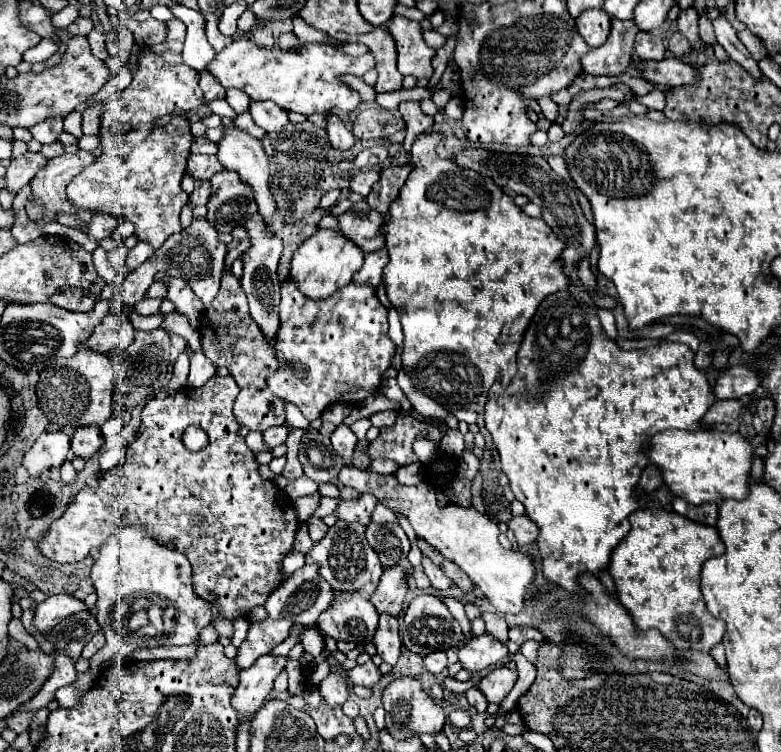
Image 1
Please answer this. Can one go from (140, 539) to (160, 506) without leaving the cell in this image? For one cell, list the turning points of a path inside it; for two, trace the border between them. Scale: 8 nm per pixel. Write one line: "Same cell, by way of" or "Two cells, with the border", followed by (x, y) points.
Two cells, with the border (96, 551), (120, 527), (133, 524), (141, 525), (153, 536), (156, 536), (165, 546), (185, 553), (192, 566), (193, 588), (198, 595)

